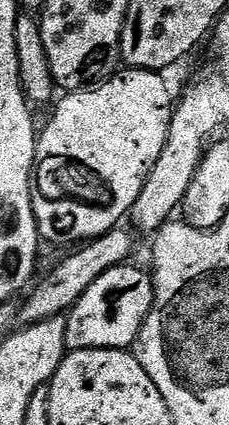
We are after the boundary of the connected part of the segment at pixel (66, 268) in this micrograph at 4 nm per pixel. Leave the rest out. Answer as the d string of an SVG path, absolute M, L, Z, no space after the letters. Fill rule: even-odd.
M116 228L110 230L107 234L102 234L99 238L92 238L90 242L80 245L74 251L76 254L72 258L65 259L40 284L39 291L23 307L18 307L18 321L23 326L32 326L50 318L58 318L66 315L75 307L77 300L81 300L81 296L89 288L89 284L93 284L93 280L97 280L97 276L105 276L105 272L109 272L109 268L124 265L130 259L127 257L135 250L134 236L136 237L136 235L130 229L128 229L129 231L123 229Z

